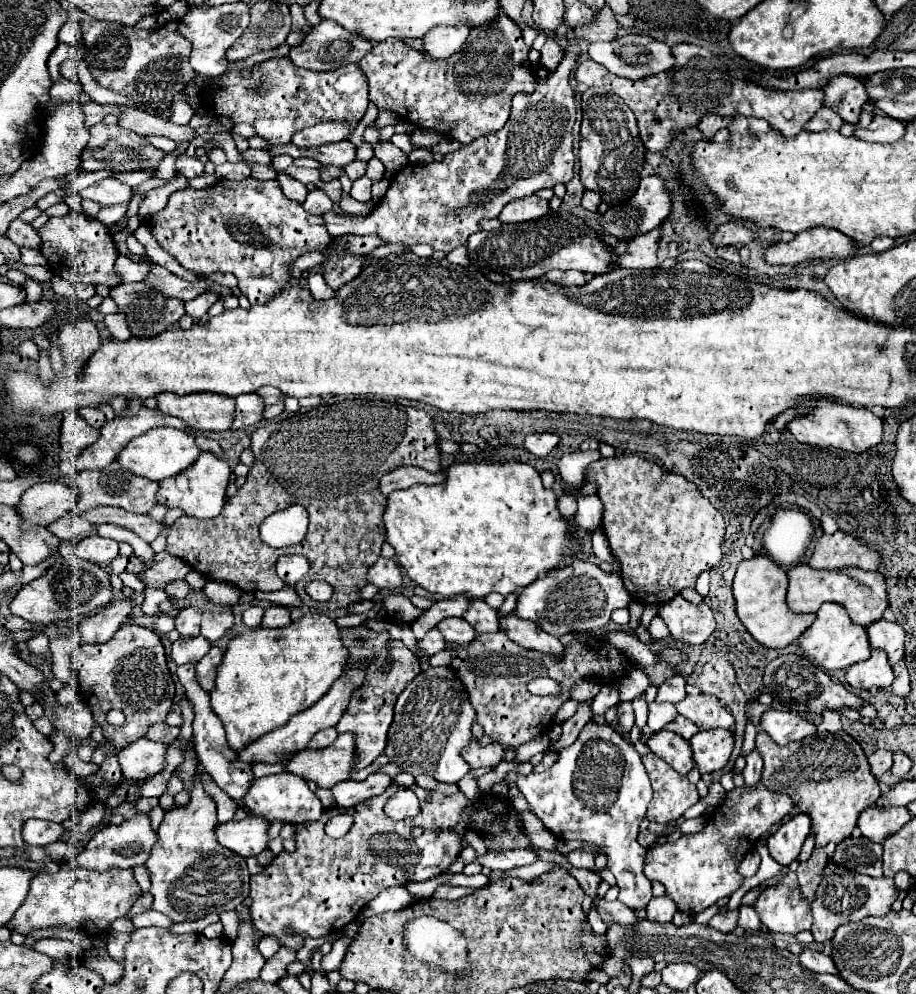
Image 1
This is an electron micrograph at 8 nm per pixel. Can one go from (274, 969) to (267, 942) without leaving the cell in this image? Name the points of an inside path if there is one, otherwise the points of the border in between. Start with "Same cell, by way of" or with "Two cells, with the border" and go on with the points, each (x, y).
Two cells, with the border (266, 960), (272, 958), (279, 951), (280, 947)

